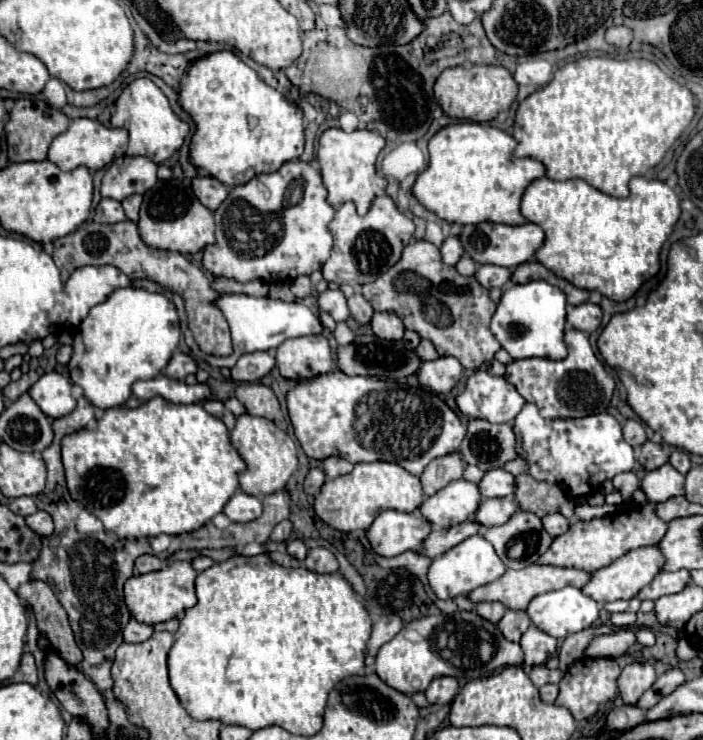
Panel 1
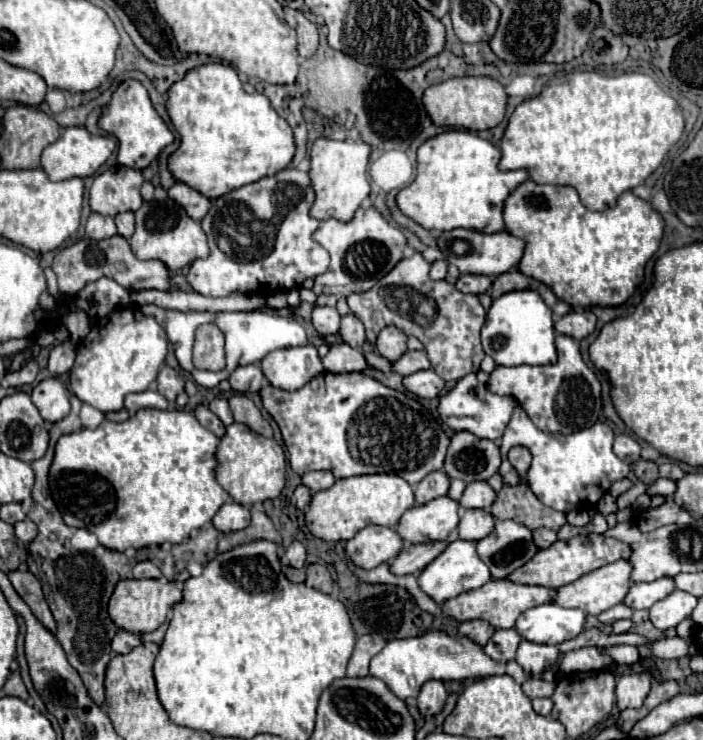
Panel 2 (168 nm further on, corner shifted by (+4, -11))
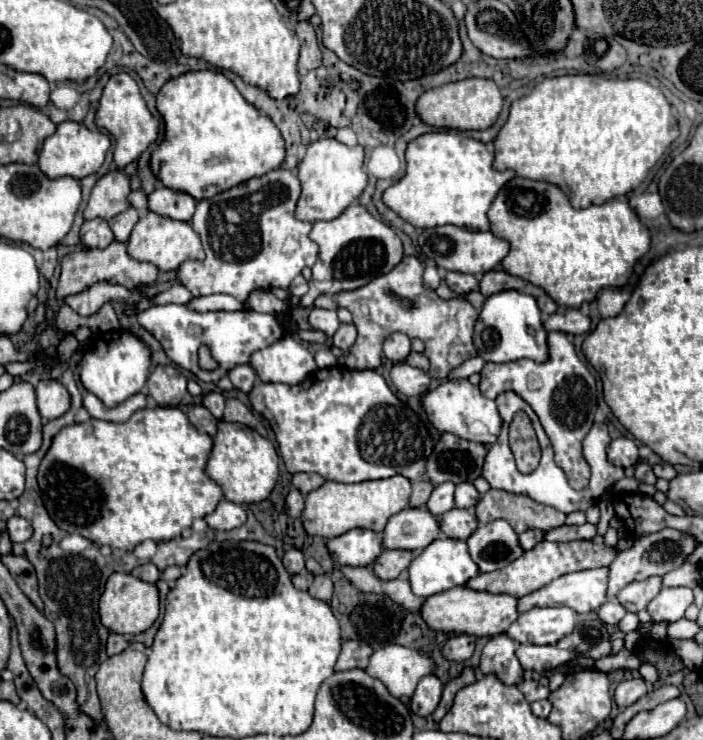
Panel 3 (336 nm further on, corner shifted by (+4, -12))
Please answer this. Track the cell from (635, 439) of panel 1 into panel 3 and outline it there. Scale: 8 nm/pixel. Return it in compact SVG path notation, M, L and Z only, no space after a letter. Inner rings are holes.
M617 438L609 444L609 462L615 464L615 466L621 466L621 468L629 468L629 466L635 466L639 462L639 454L637 454L637 444L629 438Z

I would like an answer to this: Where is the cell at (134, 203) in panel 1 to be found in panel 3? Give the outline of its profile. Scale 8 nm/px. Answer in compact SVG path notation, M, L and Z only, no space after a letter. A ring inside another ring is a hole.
M129 208L129 210L113 216L109 220L109 226L111 226L113 234L115 234L115 240L127 242L129 234L131 234L131 230L133 230L133 226L135 226L137 220L139 220L139 212L135 208Z

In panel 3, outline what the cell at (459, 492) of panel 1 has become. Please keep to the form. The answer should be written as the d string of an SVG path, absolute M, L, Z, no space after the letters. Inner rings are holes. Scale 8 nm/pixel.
M405 508L397 516L389 518L383 532L385 548L401 548L421 552L441 532L439 518L427 508Z

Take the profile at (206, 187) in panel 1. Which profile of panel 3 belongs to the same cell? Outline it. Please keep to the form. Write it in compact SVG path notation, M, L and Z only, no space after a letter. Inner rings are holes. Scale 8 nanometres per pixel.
M165 186L157 188L147 198L149 198L149 210L161 212L163 216L173 216L175 220L189 222L197 208L197 200L193 196L189 196L187 192L165 188Z

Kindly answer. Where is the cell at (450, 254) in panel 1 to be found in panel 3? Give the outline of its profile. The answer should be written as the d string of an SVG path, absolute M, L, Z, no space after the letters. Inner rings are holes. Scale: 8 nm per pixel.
M427 262L423 280L425 280L425 286L427 286L427 288L433 288L433 290L435 290L435 288L439 286L439 282L441 282L441 272L439 272L439 268L437 268L433 262Z

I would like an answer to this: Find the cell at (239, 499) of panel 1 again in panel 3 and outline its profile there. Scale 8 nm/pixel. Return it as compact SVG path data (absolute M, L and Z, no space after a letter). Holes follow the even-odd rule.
M221 500L219 506L215 508L215 512L205 516L205 522L213 530L233 530L233 528L243 526L245 520L247 520L245 508L235 502L229 502L229 500Z

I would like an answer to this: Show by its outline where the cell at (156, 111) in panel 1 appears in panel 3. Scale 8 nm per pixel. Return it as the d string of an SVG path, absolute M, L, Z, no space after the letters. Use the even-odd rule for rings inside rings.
M121 72L109 78L103 96L99 100L99 110L95 114L95 124L99 128L105 128L113 138L115 138L115 164L117 168L125 168L127 164L131 164L133 160L137 160L155 140L159 134L159 122L153 118L153 114L149 112L137 82Z

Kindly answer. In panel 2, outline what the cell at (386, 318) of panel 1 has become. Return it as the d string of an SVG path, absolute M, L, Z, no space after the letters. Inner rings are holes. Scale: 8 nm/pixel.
M385 327L379 337L377 337L377 351L389 359L389 361L397 361L401 359L401 355L407 351L407 335L403 331L399 331L397 327Z

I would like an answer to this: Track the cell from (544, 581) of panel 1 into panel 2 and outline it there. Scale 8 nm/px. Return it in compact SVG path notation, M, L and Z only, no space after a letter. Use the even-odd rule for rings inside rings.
M491 579L485 587L479 587L477 591L465 591L465 595L457 595L457 599L449 599L449 603L441 603L441 611L459 623L483 619L493 629L511 629L523 611L553 601L553 595L555 595L555 589L517 585L503 579Z

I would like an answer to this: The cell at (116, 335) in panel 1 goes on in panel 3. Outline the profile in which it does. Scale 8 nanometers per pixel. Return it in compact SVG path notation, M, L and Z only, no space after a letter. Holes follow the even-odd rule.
M115 330L115 332L107 332L105 336L93 338L85 344L79 378L87 392L95 394L109 408L115 408L129 396L141 392L141 388L149 378L149 368L151 368L149 344L137 338L129 330Z

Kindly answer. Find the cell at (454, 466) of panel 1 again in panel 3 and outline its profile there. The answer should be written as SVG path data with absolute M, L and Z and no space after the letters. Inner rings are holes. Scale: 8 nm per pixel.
M423 478L419 482L413 482L413 494L411 494L411 502L409 504L413 508L425 506L427 500L429 500L429 496L431 496L431 492L433 492L433 488L435 488L435 484L429 478Z

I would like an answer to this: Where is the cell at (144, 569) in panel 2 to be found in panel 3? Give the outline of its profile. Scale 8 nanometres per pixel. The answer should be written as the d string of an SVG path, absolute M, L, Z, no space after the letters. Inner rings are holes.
M143 564L143 566L137 566L133 572L131 572L135 578L139 578L139 580L143 580L143 582L157 582L159 578L161 578L161 572L157 570L157 566L155 564Z

